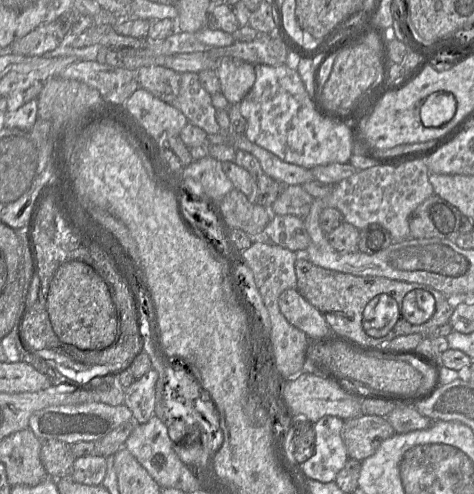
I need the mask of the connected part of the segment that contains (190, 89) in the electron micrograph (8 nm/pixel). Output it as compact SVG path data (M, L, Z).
M184 72L180 74L180 88L177 97L170 103L179 110L193 125L207 134L225 133L221 130L215 117L211 95L202 88L198 73Z

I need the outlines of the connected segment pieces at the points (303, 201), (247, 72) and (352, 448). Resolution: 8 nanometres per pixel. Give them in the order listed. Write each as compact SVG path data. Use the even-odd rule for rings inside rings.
M285 186L269 210L272 215L292 215L304 219L313 201L314 198L302 186Z
M223 58L215 72L231 105L240 103L255 83L255 66L237 59Z
M362 414L344 421L342 439L348 457L363 461L373 455L380 444L395 434L386 417Z

